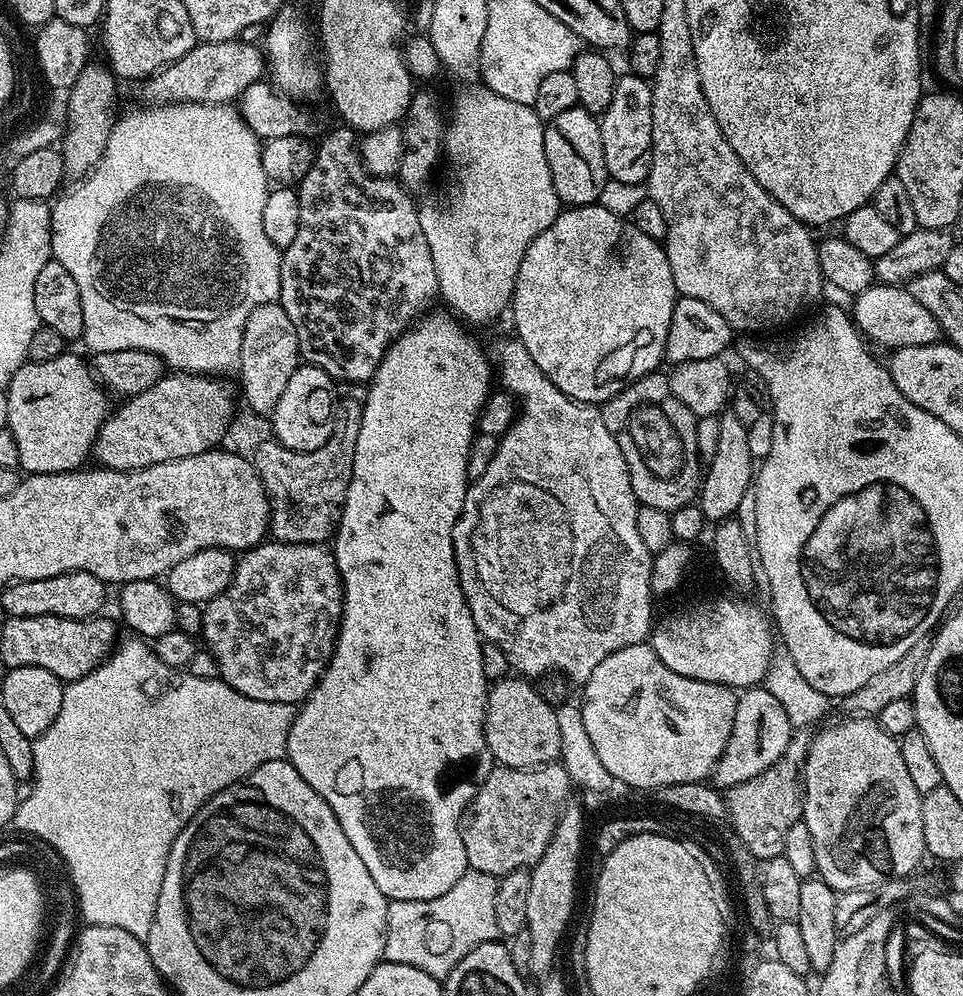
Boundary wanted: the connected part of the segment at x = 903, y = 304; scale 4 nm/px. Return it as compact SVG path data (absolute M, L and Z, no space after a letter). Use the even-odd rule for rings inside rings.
M873 282L865 292L855 297L850 308L850 315L856 327L859 328L861 336L867 338L873 345L875 345L874 343L882 344L888 348L887 350L905 348L906 346L939 344L942 340L938 318L934 318L934 314L930 314L930 310L926 310L926 306L922 306L922 302L918 302L918 298L914 298L914 294L910 294L907 287L904 286Z

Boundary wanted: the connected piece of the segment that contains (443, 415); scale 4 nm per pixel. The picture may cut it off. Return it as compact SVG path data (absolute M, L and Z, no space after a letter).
M439 311L421 315L411 328L388 347L378 370L367 385L368 397L362 400L362 426L354 446L352 477L346 490L344 508L340 512L340 523L334 533L336 565L340 583L344 586L344 615L340 618L336 648L332 651L326 670L320 675L314 690L299 705L290 726L286 753L294 770L298 770L298 774L302 774L302 778L306 778L306 782L310 782L310 786L322 794L326 806L334 810L338 826L342 826L346 838L350 838L350 846L354 846L358 858L362 858L366 870L370 870L370 878L374 878L378 890L382 890L389 901L438 898L438 894L446 894L446 890L450 890L450 886L454 886L454 882L458 882L458 878L469 871L466 846L462 846L460 837L460 819L494 767L492 751L490 746L486 746L484 733L484 711L490 682L482 670L482 637L474 626L470 606L462 594L452 541L454 526L462 514L470 483L466 474L466 458L470 454L472 440L478 434L476 420L494 388L494 364L489 353L487 356L480 349L479 342L451 311Z

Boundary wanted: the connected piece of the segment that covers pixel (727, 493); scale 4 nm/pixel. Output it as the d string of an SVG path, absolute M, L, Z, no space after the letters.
M730 410L720 416L718 446L714 450L714 458L707 461L698 493L698 503L705 521L719 522L733 519L742 497L746 495L746 490L753 487L754 459L750 454L748 429L749 425L738 422L738 418Z

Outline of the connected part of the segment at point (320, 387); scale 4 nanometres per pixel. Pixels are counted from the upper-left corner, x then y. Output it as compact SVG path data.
M305 363L296 369L296 373L286 382L282 398L278 398L276 409L270 413L272 420L271 435L282 446L299 452L318 450L330 438L334 419L334 399L332 400L334 381L320 368Z

